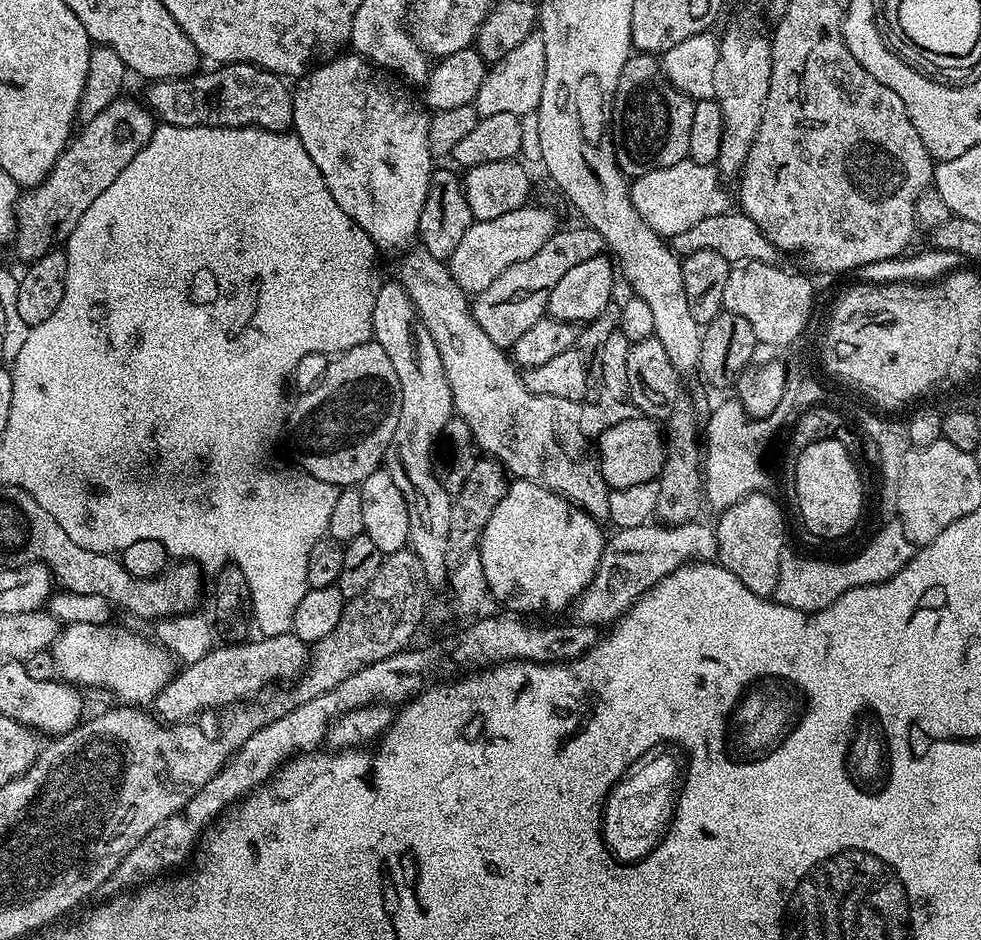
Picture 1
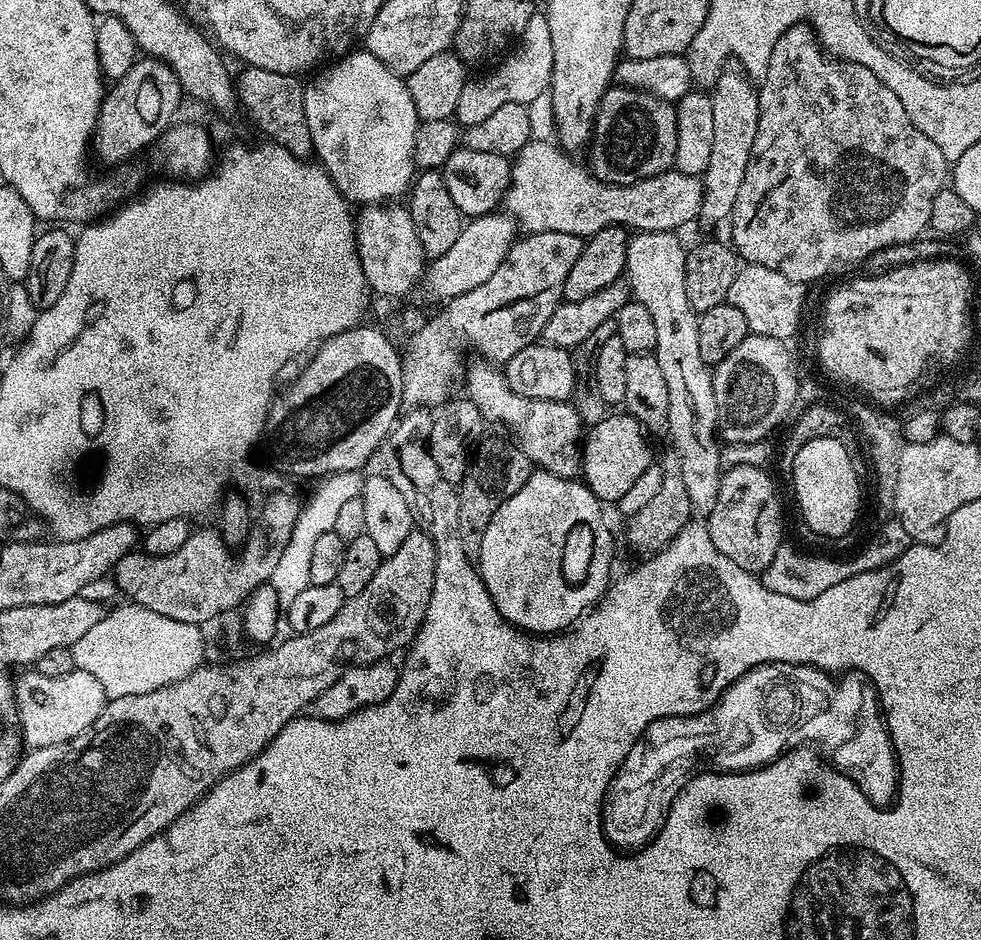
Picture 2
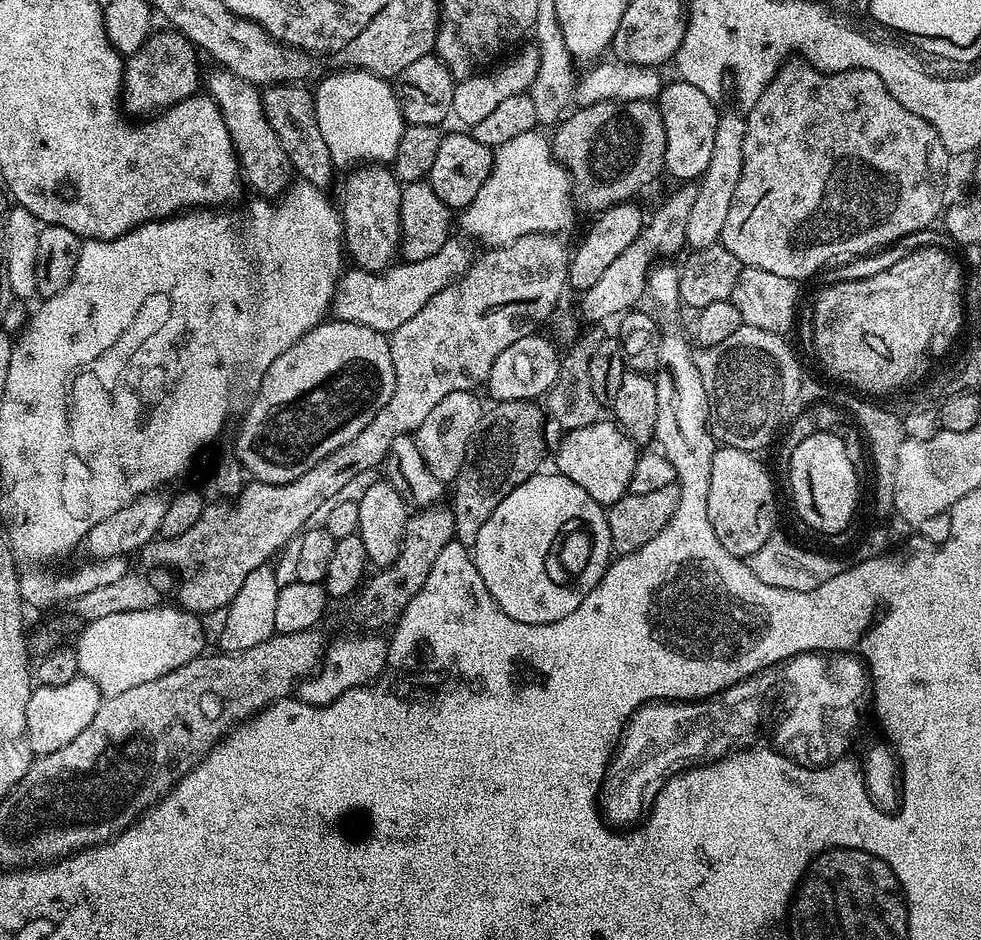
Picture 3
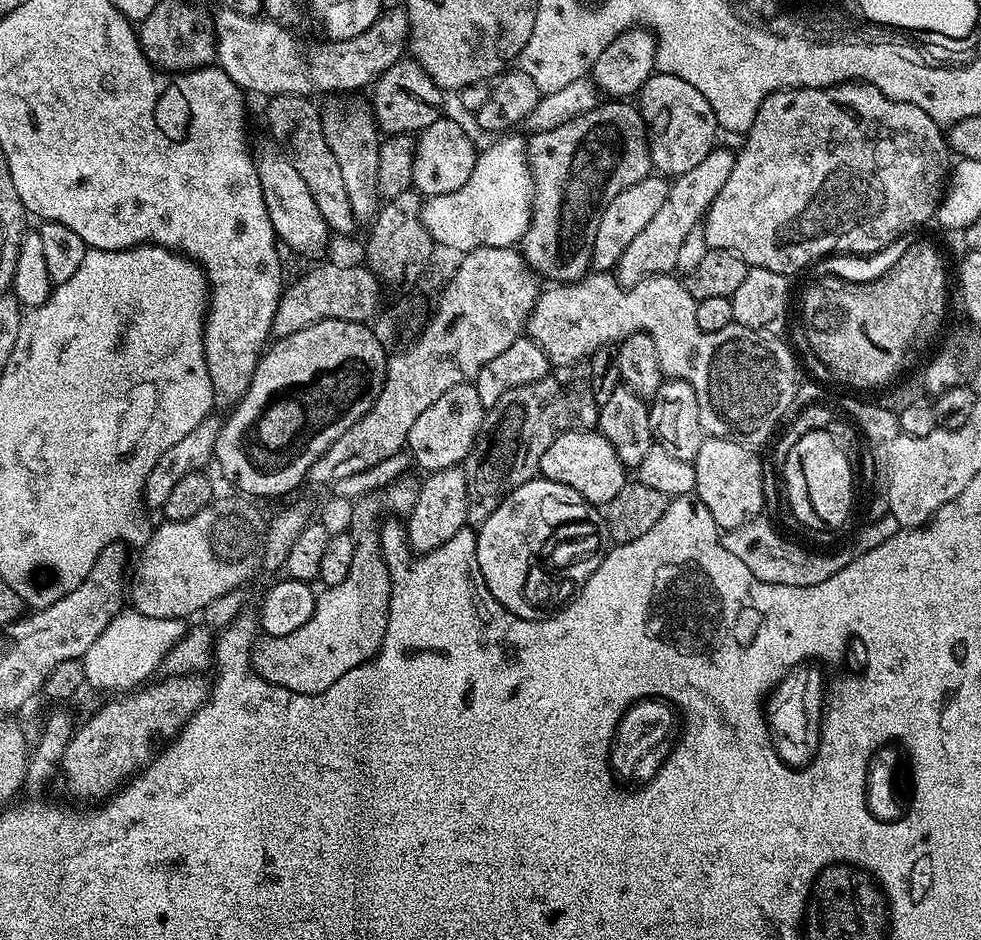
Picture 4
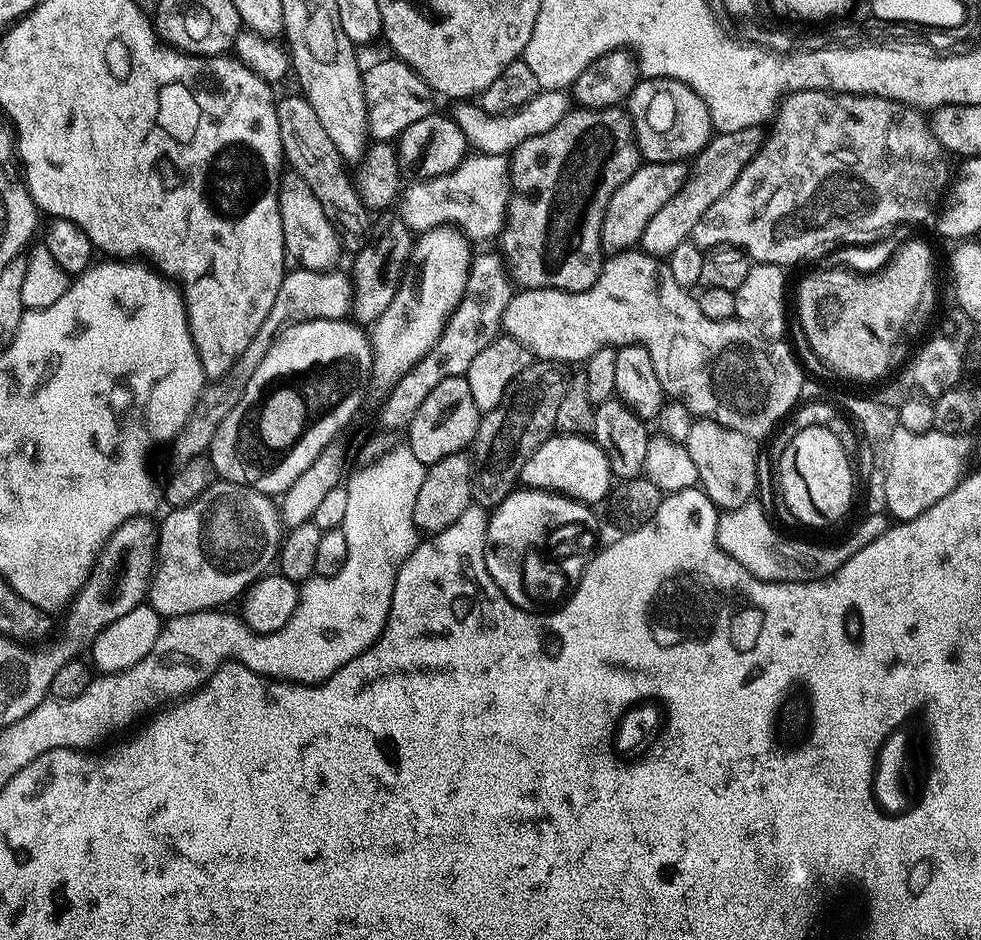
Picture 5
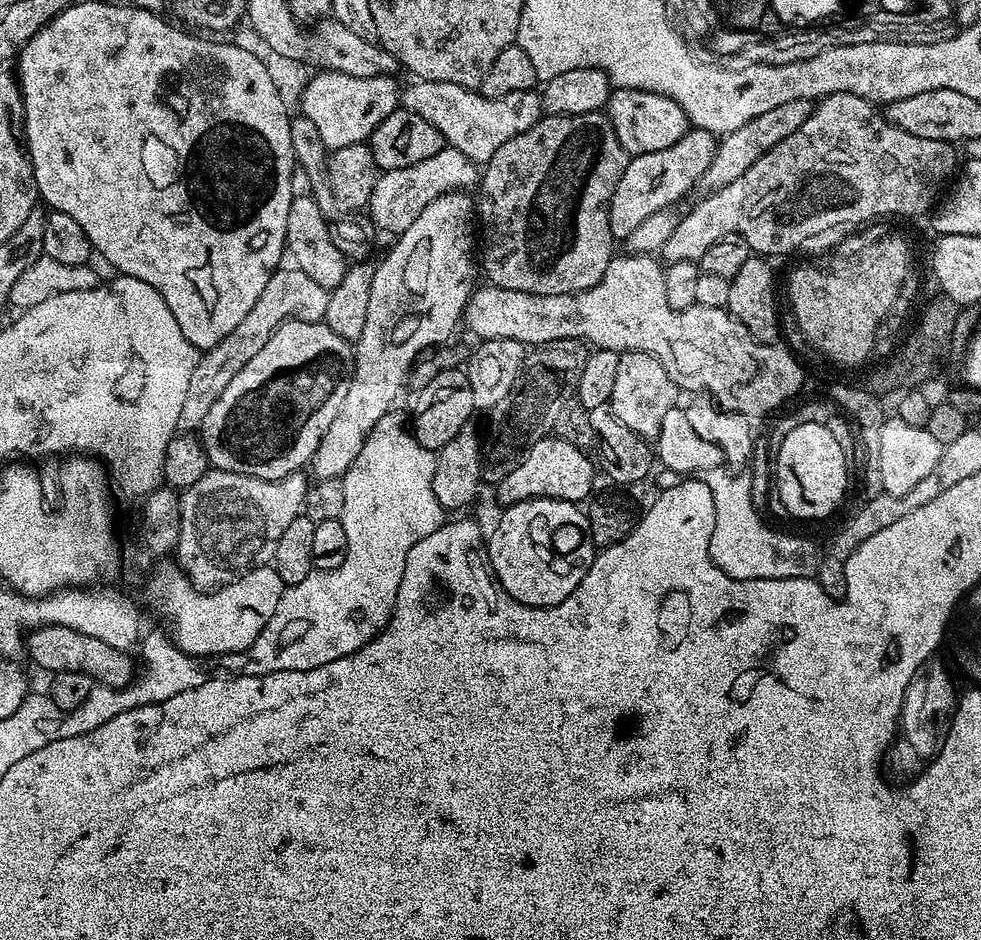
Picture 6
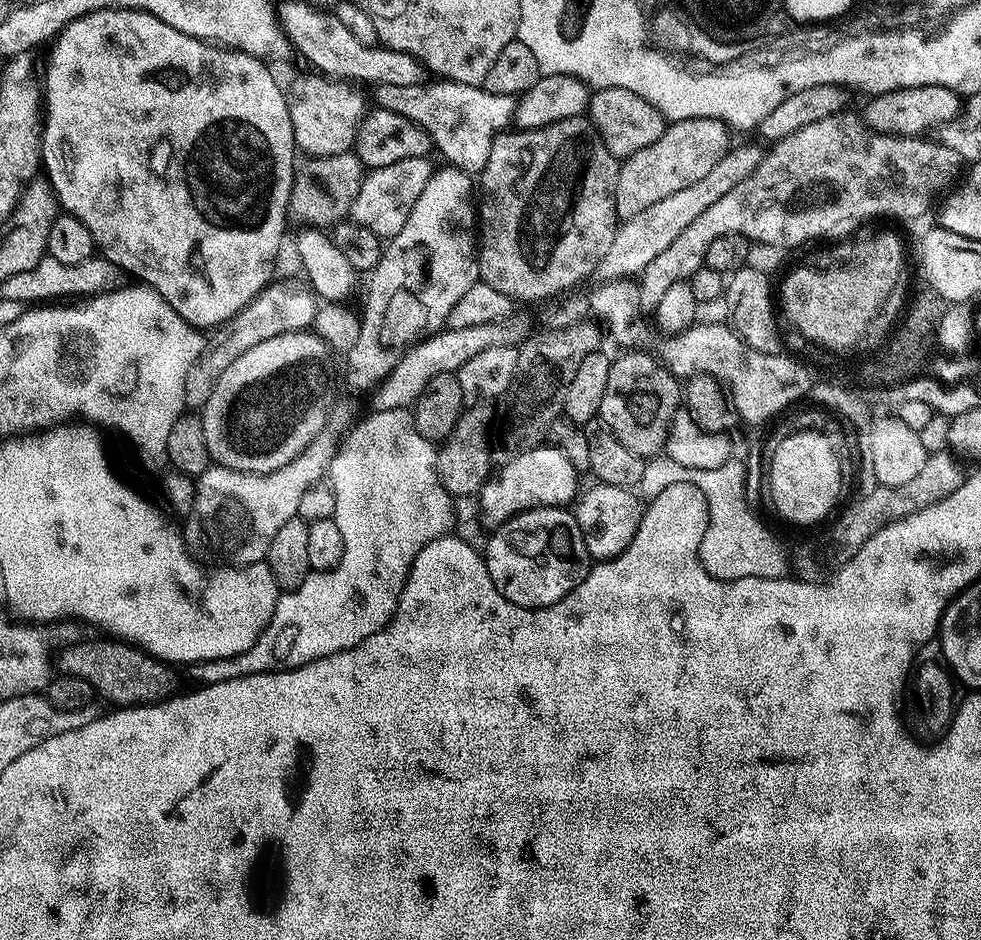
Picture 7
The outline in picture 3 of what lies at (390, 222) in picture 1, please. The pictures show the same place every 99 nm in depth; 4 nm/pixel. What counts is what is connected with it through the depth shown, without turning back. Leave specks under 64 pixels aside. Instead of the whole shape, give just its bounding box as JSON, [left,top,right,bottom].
[314,70,406,165]

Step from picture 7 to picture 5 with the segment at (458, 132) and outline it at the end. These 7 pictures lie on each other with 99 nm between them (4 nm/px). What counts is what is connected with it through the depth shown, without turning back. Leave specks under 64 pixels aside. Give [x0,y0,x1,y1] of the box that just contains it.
[454,89,570,156]

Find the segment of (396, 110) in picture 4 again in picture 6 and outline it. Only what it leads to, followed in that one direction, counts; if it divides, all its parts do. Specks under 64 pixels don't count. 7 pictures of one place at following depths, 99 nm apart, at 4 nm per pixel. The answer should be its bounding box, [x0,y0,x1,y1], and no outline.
[299,71,402,150]

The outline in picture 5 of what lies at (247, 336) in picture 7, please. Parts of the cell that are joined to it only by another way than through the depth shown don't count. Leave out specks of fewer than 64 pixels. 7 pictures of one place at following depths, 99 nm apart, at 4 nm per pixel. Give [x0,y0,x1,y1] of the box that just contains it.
[170,267,352,462]

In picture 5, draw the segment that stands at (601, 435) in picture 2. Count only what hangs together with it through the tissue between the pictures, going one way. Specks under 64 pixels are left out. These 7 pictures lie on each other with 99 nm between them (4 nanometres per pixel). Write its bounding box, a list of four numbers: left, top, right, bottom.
[519,434,614,506]

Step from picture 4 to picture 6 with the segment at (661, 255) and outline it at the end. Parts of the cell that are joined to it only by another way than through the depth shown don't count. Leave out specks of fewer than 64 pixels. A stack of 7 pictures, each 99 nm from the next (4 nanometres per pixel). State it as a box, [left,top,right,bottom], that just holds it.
[699,100,813,192]

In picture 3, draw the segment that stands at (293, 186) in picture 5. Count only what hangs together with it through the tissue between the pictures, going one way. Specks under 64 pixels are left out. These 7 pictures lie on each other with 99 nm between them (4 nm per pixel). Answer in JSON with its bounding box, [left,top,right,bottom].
[206,70,294,198]

